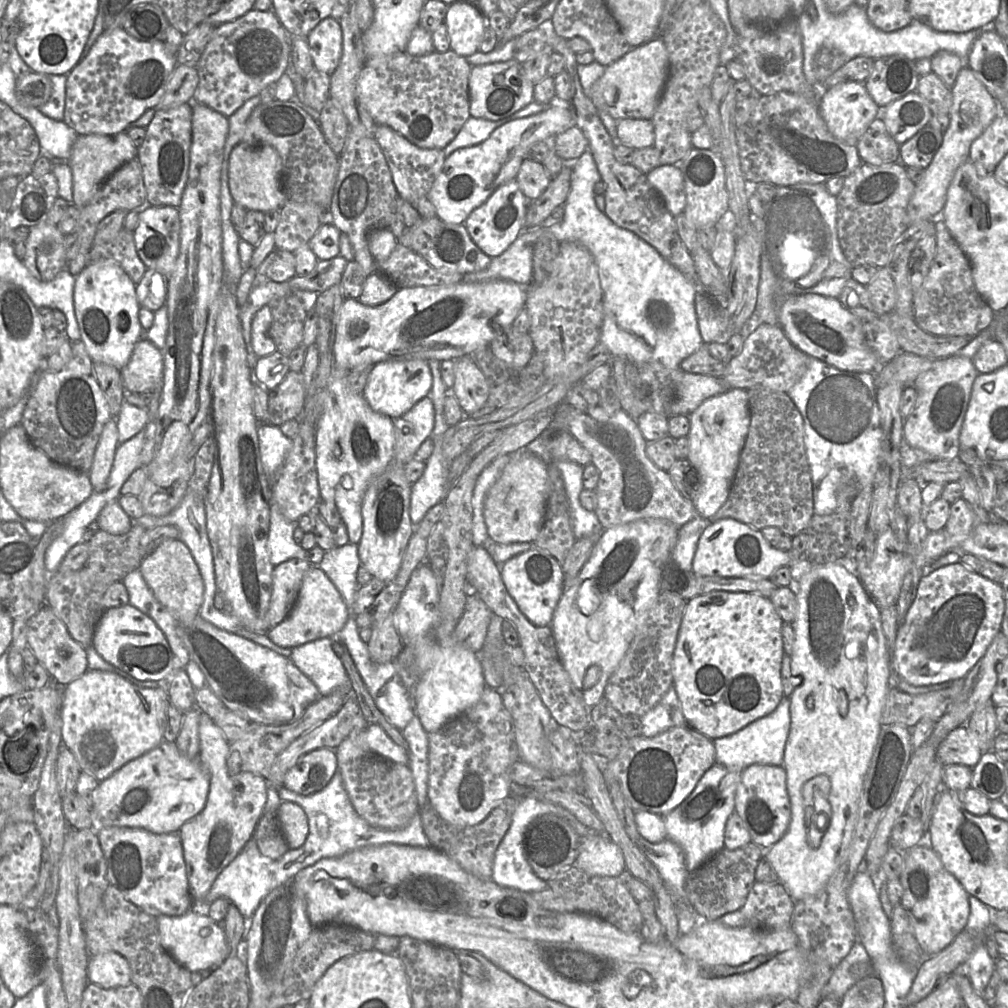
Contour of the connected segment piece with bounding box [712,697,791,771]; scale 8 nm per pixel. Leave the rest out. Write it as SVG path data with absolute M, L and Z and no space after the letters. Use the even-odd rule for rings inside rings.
M783 697L778 706L768 715L753 721L731 735L712 739L716 763L731 771L742 771L752 764L782 766L790 725L790 698Z

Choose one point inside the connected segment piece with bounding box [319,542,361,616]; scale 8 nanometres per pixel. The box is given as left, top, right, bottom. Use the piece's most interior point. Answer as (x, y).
(340, 564)

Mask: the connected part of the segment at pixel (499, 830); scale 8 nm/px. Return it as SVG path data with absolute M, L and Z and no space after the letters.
M510 794L482 822L472 826L455 826L448 823L439 816L428 801L419 809L419 815L431 847L446 854L471 875L488 880L492 879L495 852L511 824L517 801L518 798Z

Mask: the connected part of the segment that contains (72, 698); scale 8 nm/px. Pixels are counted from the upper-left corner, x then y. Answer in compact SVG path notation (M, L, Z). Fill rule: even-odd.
M87 670L63 688L60 710L62 742L74 754L81 771L91 774L101 782L126 763L149 752L163 741L167 701L168 681L161 687L143 688L113 672Z

